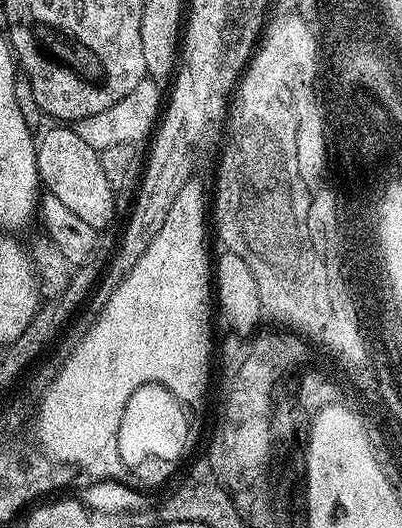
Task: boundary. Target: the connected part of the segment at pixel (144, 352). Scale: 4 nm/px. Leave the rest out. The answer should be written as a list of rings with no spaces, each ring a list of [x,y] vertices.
[[[195,178],[188,180],[187,185],[177,194],[177,198],[173,198],[173,206],[169,206],[169,214],[165,214],[165,222],[161,222],[161,230],[157,230],[157,234],[153,238],[153,242],[149,242],[145,254],[141,254],[141,258],[137,258],[137,266],[133,266],[133,270],[129,270],[129,274],[125,274],[127,282],[123,284],[122,288],[119,288],[119,292],[115,292],[115,299],[110,300],[107,304],[107,312],[103,312],[99,324],[95,324],[95,331],[91,332],[91,336],[87,336],[87,340],[83,340],[83,344],[79,344],[75,356],[71,356],[71,360],[67,360],[67,368],[63,368],[59,380],[55,380],[55,388],[51,388],[51,392],[47,392],[47,400],[43,400],[43,412],[39,412],[39,436],[43,436],[45,450],[56,452],[56,456],[60,456],[62,459],[91,458],[95,460],[100,454],[106,453],[110,449],[115,424],[119,424],[119,412],[123,412],[123,400],[127,400],[127,395],[132,392],[132,388],[137,387],[139,380],[162,380],[165,382],[165,386],[176,391],[176,396],[193,400],[197,398],[197,388],[203,387],[203,368],[209,364],[207,321],[211,318],[211,312],[207,309],[207,299],[212,299],[213,296],[211,281],[213,272],[209,267],[209,260],[207,264],[207,244],[203,241],[203,235],[207,232],[207,224],[209,228],[209,204],[208,201],[207,204],[203,201],[203,188],[197,180]]]

